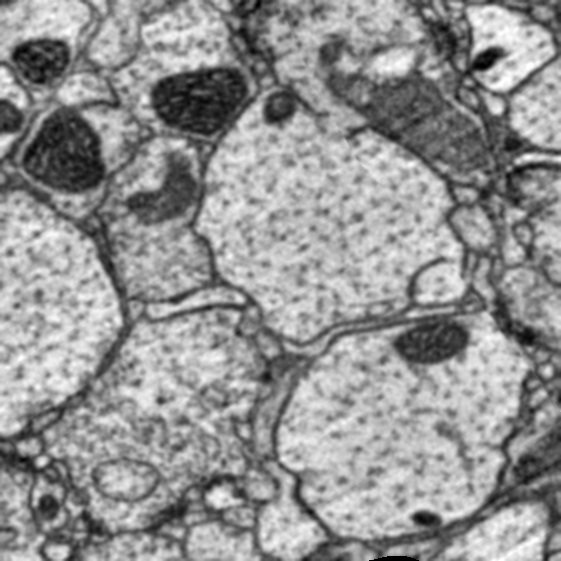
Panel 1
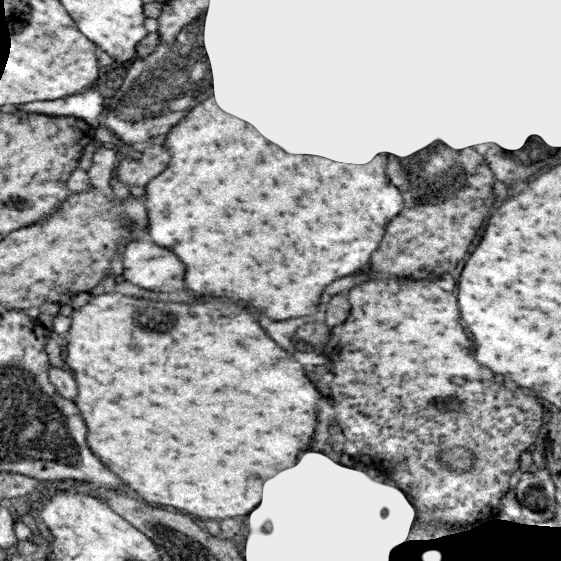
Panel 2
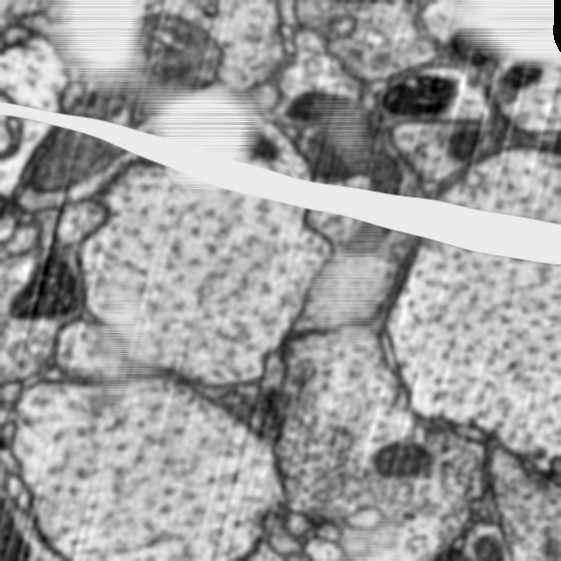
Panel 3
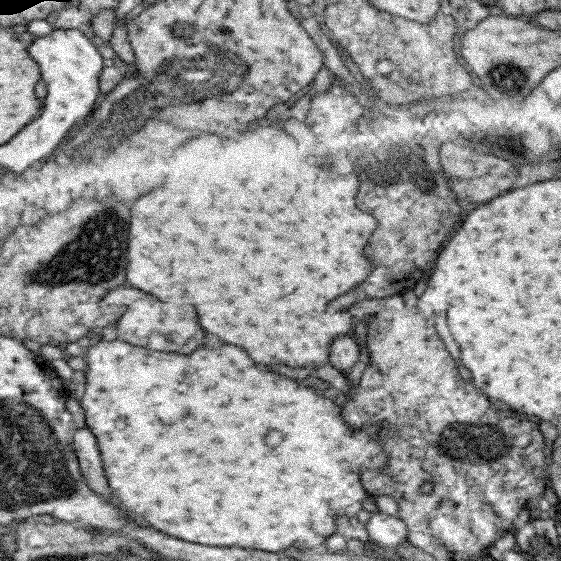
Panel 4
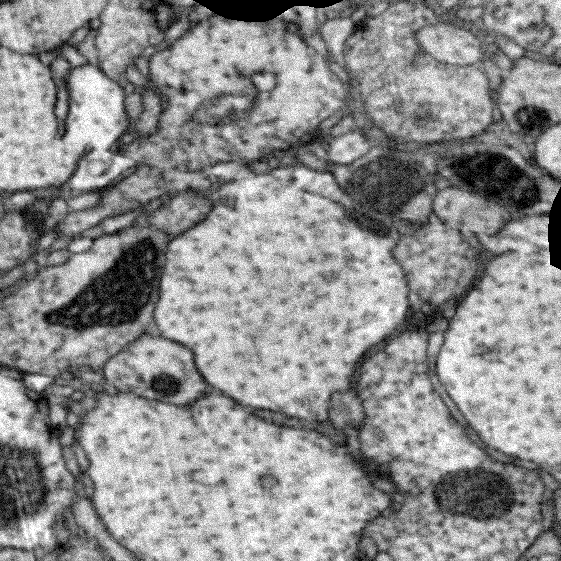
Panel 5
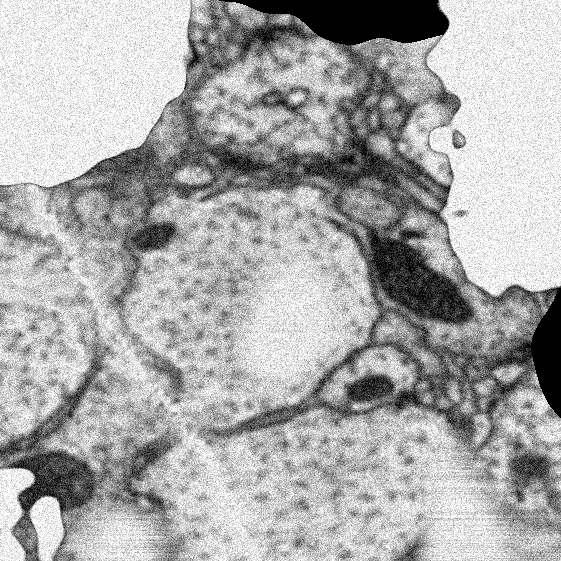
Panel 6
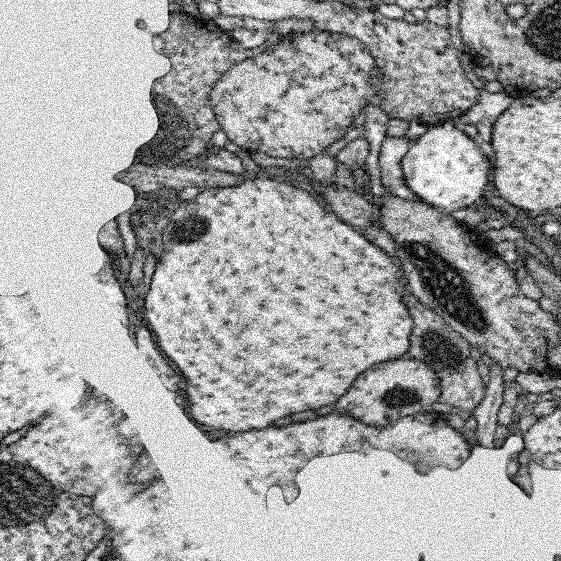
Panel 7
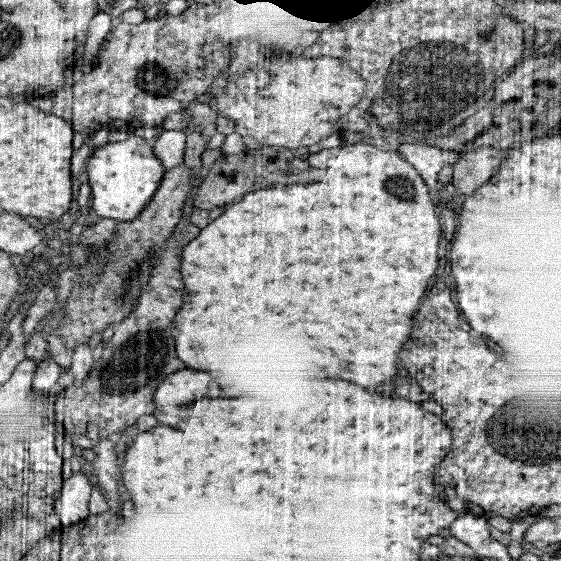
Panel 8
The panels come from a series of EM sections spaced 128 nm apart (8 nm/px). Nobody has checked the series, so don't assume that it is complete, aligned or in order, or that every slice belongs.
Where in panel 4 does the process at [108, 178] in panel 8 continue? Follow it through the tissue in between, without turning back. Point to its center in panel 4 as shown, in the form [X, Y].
[68, 62]

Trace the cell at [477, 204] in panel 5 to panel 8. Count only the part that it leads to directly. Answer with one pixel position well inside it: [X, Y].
[475, 168]

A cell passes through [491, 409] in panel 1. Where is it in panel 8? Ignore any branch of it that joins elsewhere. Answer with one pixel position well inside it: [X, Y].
[312, 478]

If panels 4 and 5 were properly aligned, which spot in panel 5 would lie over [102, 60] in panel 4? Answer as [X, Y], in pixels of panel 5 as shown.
[120, 88]

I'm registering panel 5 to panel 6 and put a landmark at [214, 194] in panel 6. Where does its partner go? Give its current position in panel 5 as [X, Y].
[324, 175]

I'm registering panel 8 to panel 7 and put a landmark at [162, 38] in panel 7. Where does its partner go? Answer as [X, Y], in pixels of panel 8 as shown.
[393, 28]

